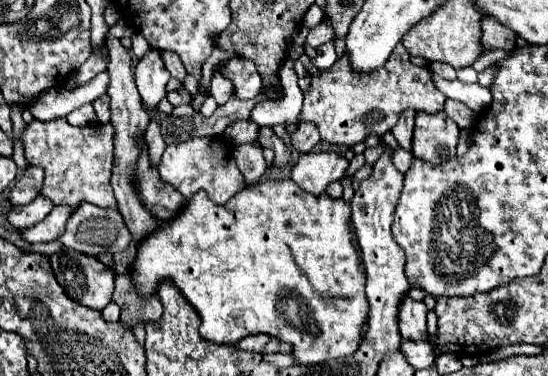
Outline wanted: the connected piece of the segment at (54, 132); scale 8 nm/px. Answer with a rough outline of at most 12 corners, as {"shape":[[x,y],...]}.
{"shape":[[32,121],[28,165],[56,205],[116,207],[112,123]]}

